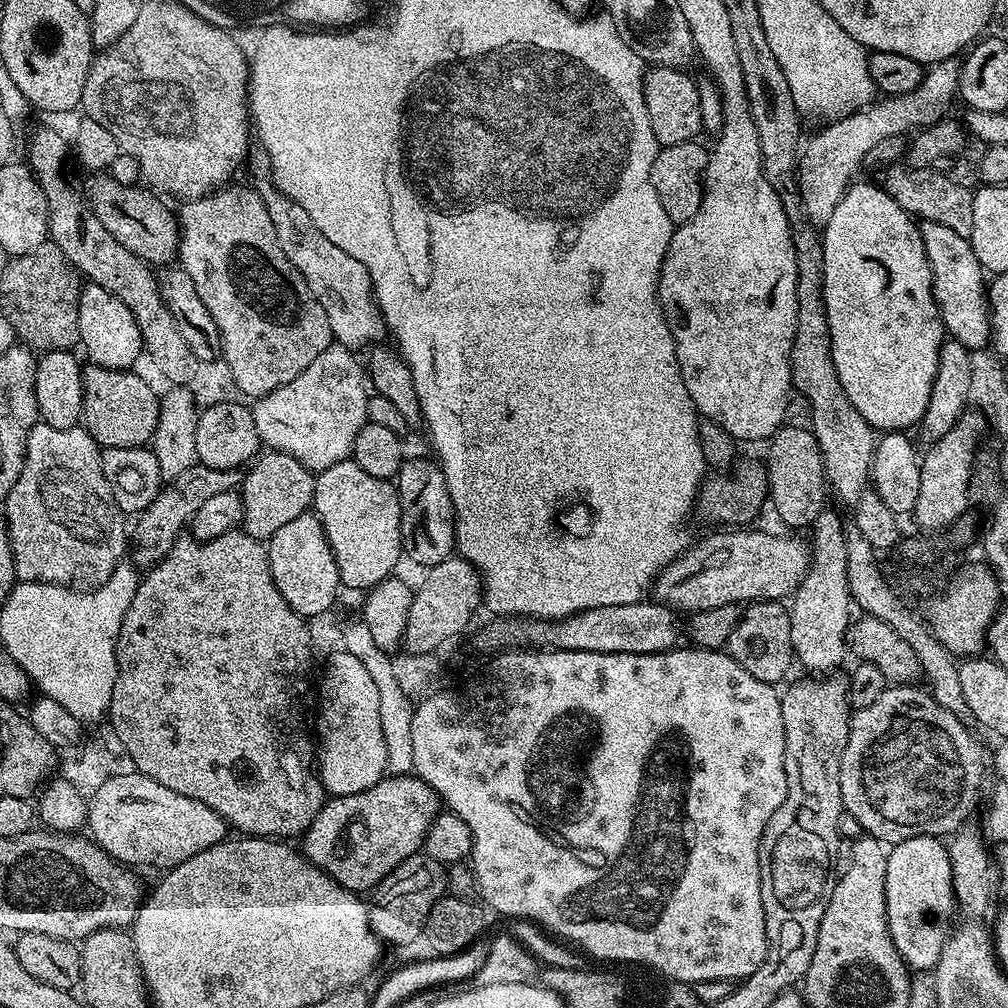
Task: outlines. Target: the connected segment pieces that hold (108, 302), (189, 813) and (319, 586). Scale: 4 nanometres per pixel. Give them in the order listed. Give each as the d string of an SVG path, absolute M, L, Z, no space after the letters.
M88 282L80 289L77 310L79 343L89 356L87 359L103 368L131 369L132 363L142 356L144 343L138 322L134 314L130 314L128 307L123 302L118 302L118 298L110 294L110 290L102 290L102 286Z
M135 770L127 771L101 779L104 781L97 786L92 800L90 796L87 801L87 831L92 831L91 839L107 856L137 869L167 870L194 858L194 854L202 854L202 850L224 843L230 825L206 802L186 798L186 794L178 794Z
M309 510L298 514L282 530L278 530L267 541L270 574L274 586L286 598L286 602L299 616L311 618L320 616L336 600L336 591L341 591L340 571L332 553L326 530L317 518L315 511Z

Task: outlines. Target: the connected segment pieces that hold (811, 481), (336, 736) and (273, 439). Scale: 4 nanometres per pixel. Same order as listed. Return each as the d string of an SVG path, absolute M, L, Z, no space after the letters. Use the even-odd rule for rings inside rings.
M781 426L777 428L767 441L768 460L768 494L770 508L776 511L776 516L785 524L785 529L811 529L812 523L820 512L825 511L824 492L826 496L826 477L824 474L824 459L811 427Z
M337 650L324 668L324 677L320 680L320 713L317 714L314 732L318 737L318 775L320 784L329 797L349 796L362 790L370 790L388 772L386 758L386 738L382 734L382 718L378 714L378 686L370 678L370 670L354 654Z
M333 342L300 376L269 396L259 397L251 409L261 445L273 452L290 454L313 474L349 459L354 438L368 418L366 402L370 395L365 369L361 361L360 364L356 361L356 356L353 349Z

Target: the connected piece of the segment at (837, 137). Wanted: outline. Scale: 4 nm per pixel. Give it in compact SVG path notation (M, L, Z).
M959 59L943 60L925 71L922 82L910 94L884 96L875 102L843 116L840 120L825 123L817 136L807 137L800 153L798 187L800 201L804 203L804 215L817 226L828 223L830 214L838 210L844 193L853 183L856 171L868 159L870 150L887 136L904 136L913 130L926 128L945 119L948 106L955 101L960 87Z

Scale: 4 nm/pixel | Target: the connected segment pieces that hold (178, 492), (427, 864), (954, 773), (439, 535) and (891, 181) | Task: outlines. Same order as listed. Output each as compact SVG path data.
M199 462L185 473L170 480L168 485L161 489L154 502L137 515L135 519L137 522L135 526L132 526L130 538L132 551L134 550L137 560L135 563L142 568L156 564L171 550L181 535L180 530L191 521L192 516L203 502L214 497L215 494L233 491L242 483L243 471L241 469L214 470L213 467L207 467Z
M417 854L406 858L391 874L371 889L368 904L368 924L372 933L388 944L412 944L421 939L424 923L430 910L446 892L445 865L434 862L434 858Z
M898 684L885 687L884 691L878 694L878 698L870 706L855 709L848 721L848 737L846 738L846 746L842 750L842 758L840 759L840 803L843 811L854 814L854 818L858 818L861 829L867 835L873 836L875 840L881 841L888 846L915 836L947 837L947 832L954 831L963 822L964 816L971 814L972 807L975 806L976 799L979 798L980 791L984 788L984 779L990 776L989 753L984 753L983 746L972 737L973 729L964 726L960 721L956 720L949 710L944 710L935 701L931 692L923 687L921 689L916 687L912 684Z
M416 456L405 459L400 472L394 477L396 493L400 496L400 542L402 552L416 564L421 564L421 569L433 568L438 562L448 559L453 555L456 547L456 511L450 498L450 490L446 486L444 471L440 469L435 459L423 460Z
M892 166L885 172L888 173L884 176L882 187L892 195L894 202L898 202L898 206L902 206L902 210L906 210L916 218L937 220L942 222L942 226L950 226L950 230L958 230L958 234L971 237L974 220L972 192L952 181L947 171Z

